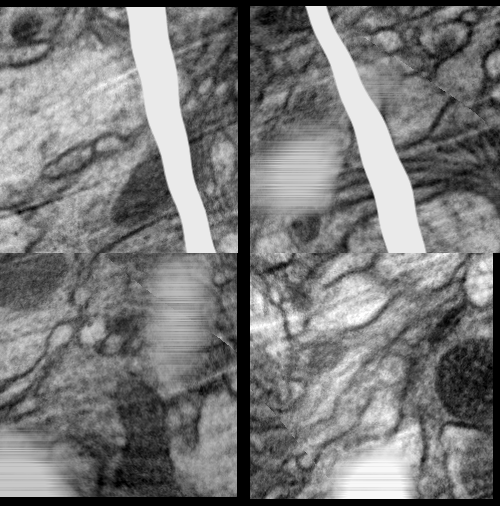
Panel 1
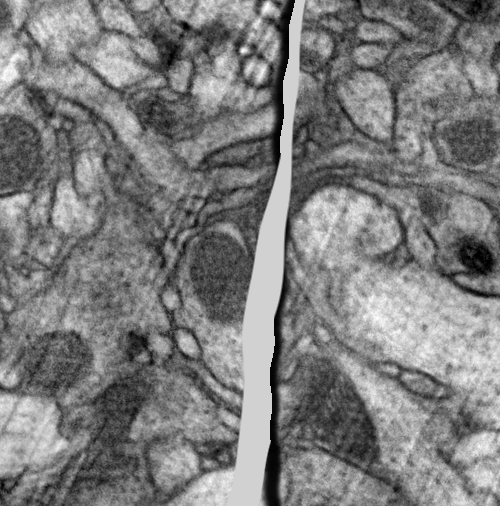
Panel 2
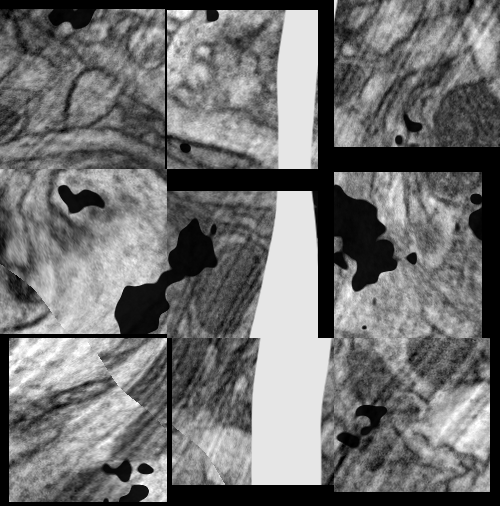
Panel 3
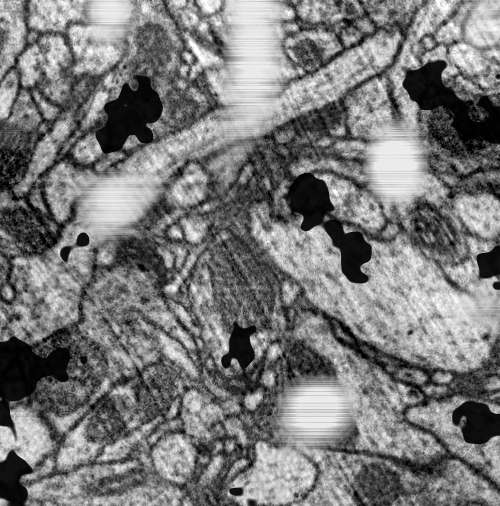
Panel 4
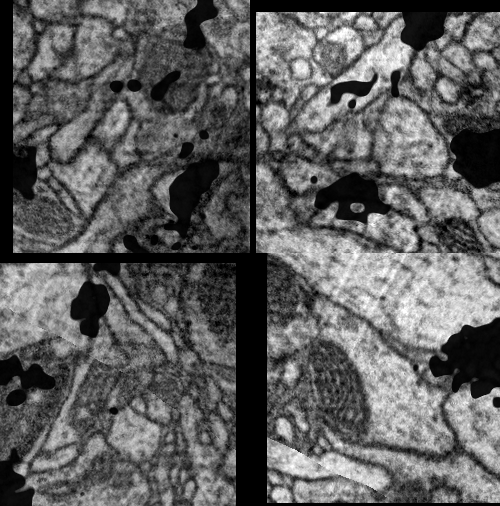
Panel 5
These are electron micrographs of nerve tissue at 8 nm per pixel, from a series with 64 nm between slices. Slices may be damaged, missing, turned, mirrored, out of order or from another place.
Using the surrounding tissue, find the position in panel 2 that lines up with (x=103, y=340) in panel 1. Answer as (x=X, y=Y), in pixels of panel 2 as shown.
(x=149, y=351)

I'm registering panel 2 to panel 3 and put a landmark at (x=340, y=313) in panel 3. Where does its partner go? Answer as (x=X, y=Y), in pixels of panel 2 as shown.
(x=156, y=317)

